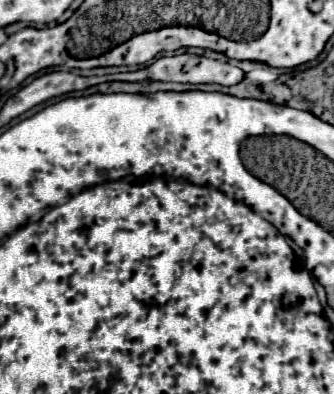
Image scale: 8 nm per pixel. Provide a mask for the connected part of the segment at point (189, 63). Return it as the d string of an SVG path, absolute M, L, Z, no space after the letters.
M179 54L179 56L165 56L155 60L147 68L139 68L133 72L133 82L143 80L163 80L163 82L183 82L183 84L221 84L233 86L243 80L243 70L211 60L205 56L195 54Z

